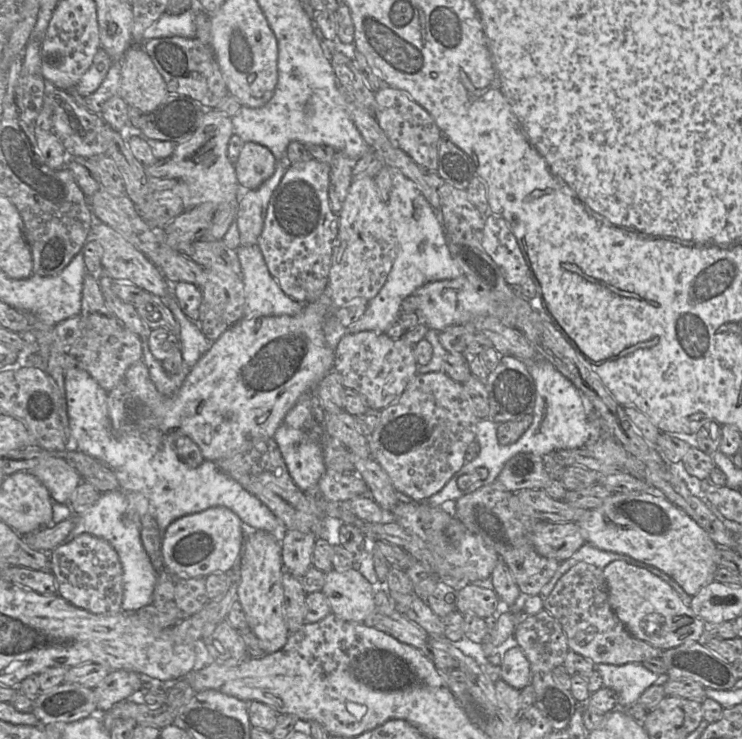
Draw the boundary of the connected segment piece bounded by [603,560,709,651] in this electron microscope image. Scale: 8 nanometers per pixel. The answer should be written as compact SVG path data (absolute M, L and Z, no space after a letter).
M616 560L603 568L603 575L613 612L633 637L655 648L664 651L697 642L709 627L682 602L678 593L667 582L644 568Z

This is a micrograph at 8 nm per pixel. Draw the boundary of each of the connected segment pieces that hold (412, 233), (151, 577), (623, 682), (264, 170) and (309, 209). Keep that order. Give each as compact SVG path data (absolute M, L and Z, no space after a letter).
M389 168L389 172L392 177L392 190L387 206L396 238L396 256L381 290L369 301L366 311L356 322L344 327L332 314L326 318L323 331L326 342L333 351L344 335L361 331L385 333L391 323L399 319L403 299L422 285L463 275L451 257L440 214L427 202L417 186L399 170Z
M70 368L64 373L64 384L69 427L77 449L109 466L119 482L119 488L102 492L97 501L86 511L73 514L74 526L63 542L70 542L82 533L89 533L110 543L117 552L122 566L122 611L136 612L150 604L153 599L157 572L141 542L140 518L144 514L150 513L155 518L161 533L161 540L168 525L178 517L200 512L213 506L224 506L230 509L249 530L276 532L284 536L287 528L271 510L232 477L220 471L214 461L205 459L197 467L190 467L184 463L174 448L174 442L181 435L180 433L164 433L145 419L133 419L130 416L126 416L122 431L115 431L108 416L107 392L88 372L79 368Z
M640 662L623 665L597 664L596 670L602 676L603 687L617 692L618 708L638 702L648 687L655 683L663 683L658 674L648 670Z
M245 142L234 164L237 181L242 190L259 188L275 172L277 160L265 146Z
M310 158L291 164L283 175L269 201L263 230L257 246L262 252L269 273L281 290L293 300L307 304L317 300L326 290L332 253L338 235L339 214L335 214L329 201L330 165Z

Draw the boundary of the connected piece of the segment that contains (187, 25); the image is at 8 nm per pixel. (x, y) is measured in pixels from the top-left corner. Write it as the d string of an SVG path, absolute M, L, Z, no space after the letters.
M192 10L179 15L163 13L155 23L144 31L142 40L173 36L196 37L195 15Z

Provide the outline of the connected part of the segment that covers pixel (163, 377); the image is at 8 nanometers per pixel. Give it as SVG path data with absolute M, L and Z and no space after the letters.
M148 336L140 337L143 350L141 361L147 366L150 379L157 390L163 395L170 396L180 388L190 371L190 367L183 361L176 374L168 375L163 369L162 362L158 361L151 353L148 346Z

